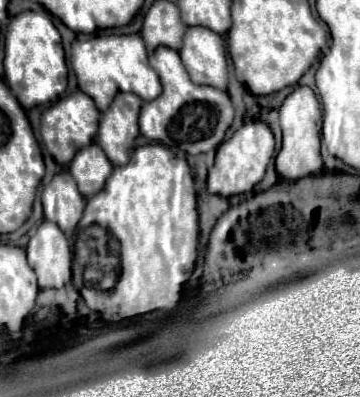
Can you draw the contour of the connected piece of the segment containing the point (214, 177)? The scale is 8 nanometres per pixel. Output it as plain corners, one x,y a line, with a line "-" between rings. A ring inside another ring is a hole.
246,122
242,128
238,128
228,140
224,140
218,146
216,152
216,164
208,172
208,192
218,196
234,196
234,194
246,194
264,178
266,166
270,158
274,156
274,134
272,130
262,122

